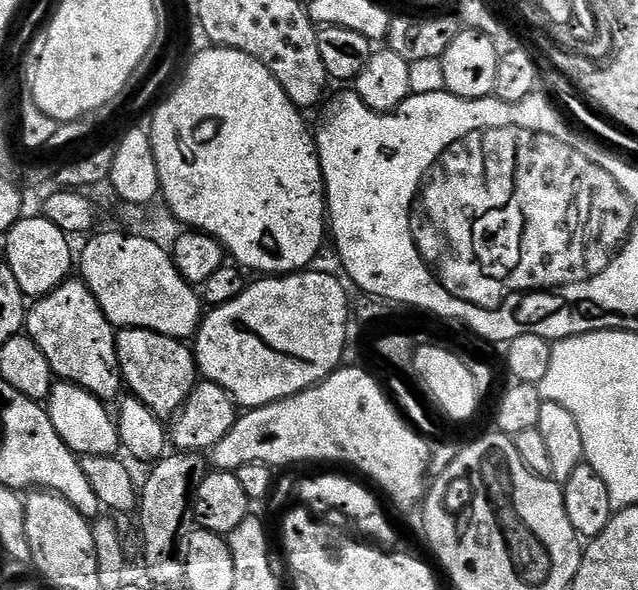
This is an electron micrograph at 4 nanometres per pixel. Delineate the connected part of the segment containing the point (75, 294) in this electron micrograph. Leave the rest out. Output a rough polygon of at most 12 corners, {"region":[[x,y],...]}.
{"region":[[82,279],[36,299],[25,332],[60,381],[104,402],[116,329]]}

